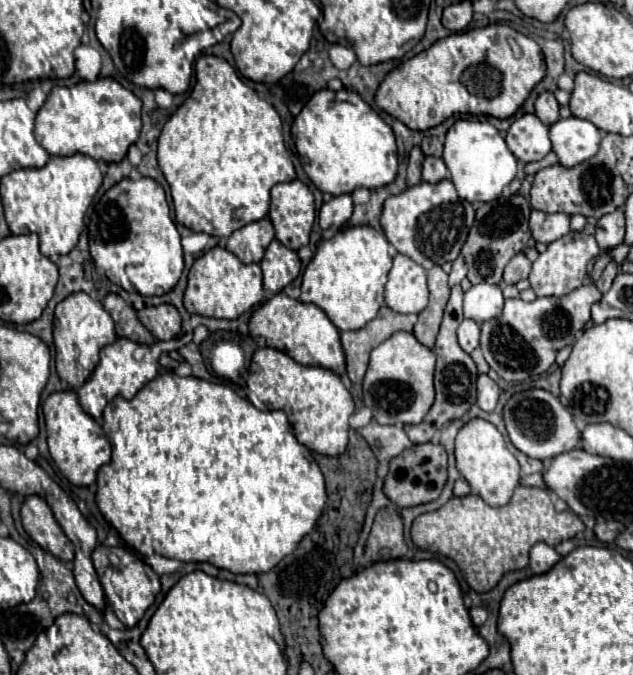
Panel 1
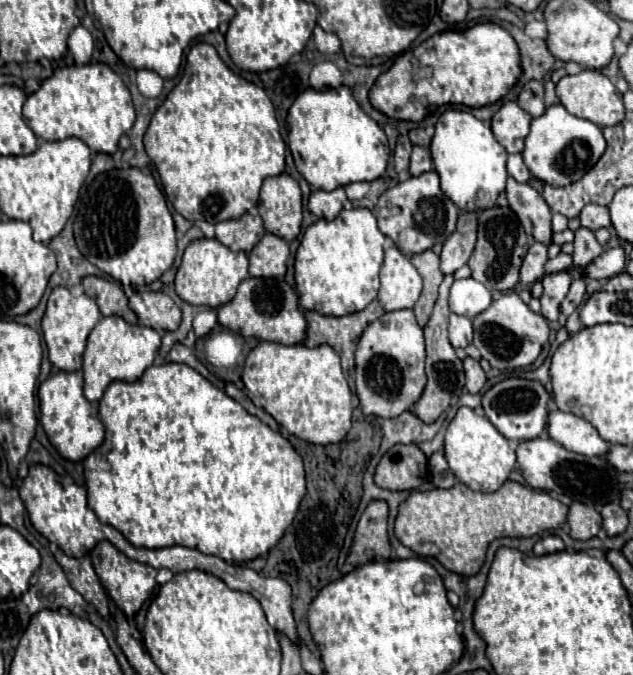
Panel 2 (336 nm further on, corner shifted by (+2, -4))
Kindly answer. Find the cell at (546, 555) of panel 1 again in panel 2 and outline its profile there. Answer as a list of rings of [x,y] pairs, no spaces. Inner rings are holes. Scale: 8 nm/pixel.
[[[547,534],[543,536],[541,540],[537,540],[537,544],[533,546],[533,552],[537,556],[543,556],[543,554],[551,554],[551,552],[559,552],[559,550],[565,550],[565,544],[559,536],[555,534]]]

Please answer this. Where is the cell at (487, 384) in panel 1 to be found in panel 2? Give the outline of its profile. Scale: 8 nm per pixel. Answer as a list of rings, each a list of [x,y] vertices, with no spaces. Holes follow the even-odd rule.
[[[465,358],[465,360],[463,360],[463,370],[465,370],[465,380],[467,380],[467,384],[465,384],[467,390],[469,390],[471,394],[481,392],[483,384],[485,384],[485,372],[483,372],[483,368],[479,366],[479,362],[473,360],[473,358]]]

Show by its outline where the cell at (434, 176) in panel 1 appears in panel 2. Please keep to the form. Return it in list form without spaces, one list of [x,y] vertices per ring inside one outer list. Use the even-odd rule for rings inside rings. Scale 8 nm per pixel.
[[[413,146],[411,152],[411,164],[409,164],[409,174],[411,176],[419,176],[423,172],[433,170],[433,162],[431,162],[431,152],[425,146]]]

